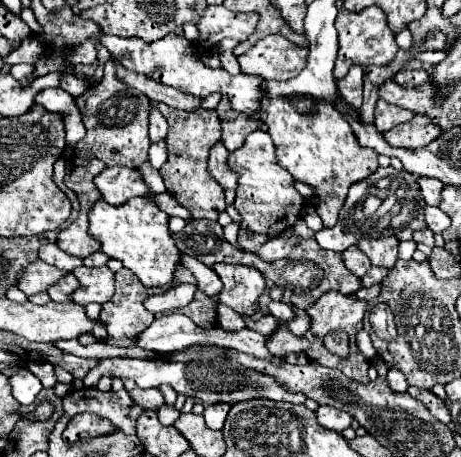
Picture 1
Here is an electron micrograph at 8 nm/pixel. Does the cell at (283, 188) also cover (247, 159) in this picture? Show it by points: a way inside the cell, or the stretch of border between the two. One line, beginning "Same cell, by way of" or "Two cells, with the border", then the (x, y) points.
Same cell, by way of (266, 180)

